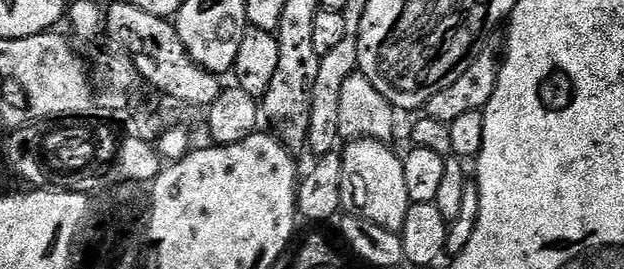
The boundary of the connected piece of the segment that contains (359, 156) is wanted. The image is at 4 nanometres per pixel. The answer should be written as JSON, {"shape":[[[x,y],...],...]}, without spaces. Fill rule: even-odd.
{"shape":[[[348,140],[342,145],[341,151],[341,198],[342,211],[360,220],[368,220],[390,232],[402,233],[405,218],[412,202],[409,190],[405,187],[405,170],[400,153],[391,149],[390,143],[381,140]]]}

